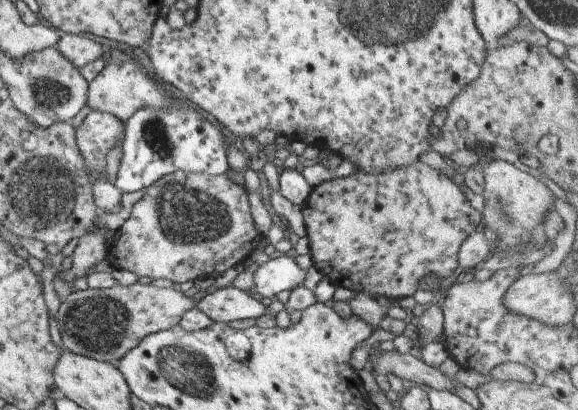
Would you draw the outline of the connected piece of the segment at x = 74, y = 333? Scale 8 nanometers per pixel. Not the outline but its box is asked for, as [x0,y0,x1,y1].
[55,282,196,362]

